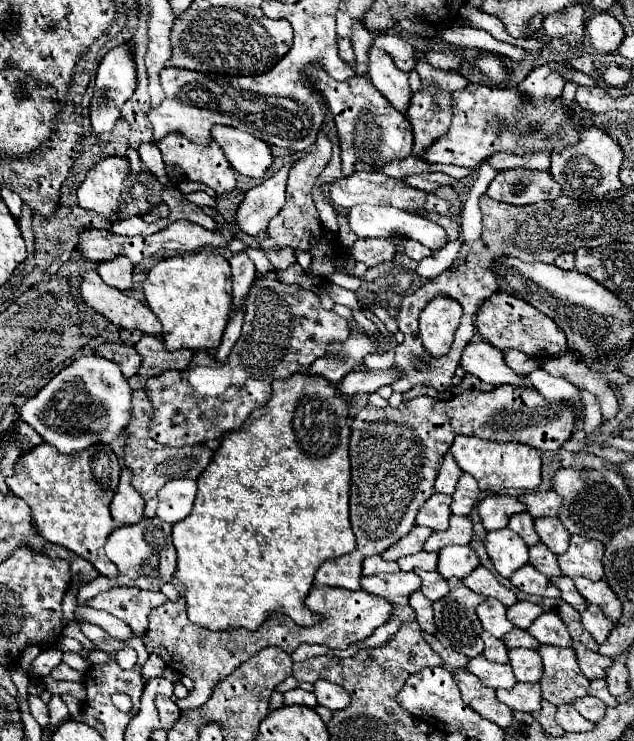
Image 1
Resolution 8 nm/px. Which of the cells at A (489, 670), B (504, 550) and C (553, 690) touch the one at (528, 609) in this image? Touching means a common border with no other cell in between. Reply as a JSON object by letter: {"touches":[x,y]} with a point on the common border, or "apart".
{"A":"apart","B":"apart","C":"apart"}

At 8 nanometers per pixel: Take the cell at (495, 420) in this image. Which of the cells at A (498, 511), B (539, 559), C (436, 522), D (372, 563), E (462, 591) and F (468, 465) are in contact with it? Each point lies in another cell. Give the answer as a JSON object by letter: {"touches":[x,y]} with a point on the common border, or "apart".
{"A":"apart","B":"apart","C":{"touches":[421,506]},"D":{"touches":[365,558]},"E":"apart","F":{"touches":[494,440]}}

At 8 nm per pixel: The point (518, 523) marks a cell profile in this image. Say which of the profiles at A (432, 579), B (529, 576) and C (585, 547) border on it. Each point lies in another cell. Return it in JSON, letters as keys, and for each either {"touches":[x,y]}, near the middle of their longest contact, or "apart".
{"A":"apart","B":"apart","C":"apart"}

